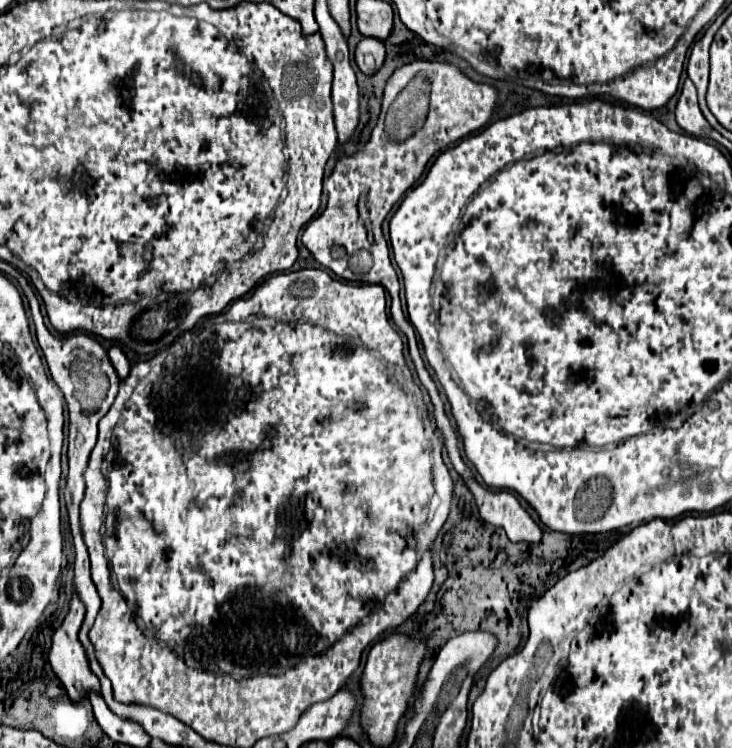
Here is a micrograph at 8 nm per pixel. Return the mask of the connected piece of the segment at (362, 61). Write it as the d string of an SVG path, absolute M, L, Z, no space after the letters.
M362 38L362 42L356 48L356 64L366 76L376 74L382 68L384 58L386 58L386 50L380 40Z

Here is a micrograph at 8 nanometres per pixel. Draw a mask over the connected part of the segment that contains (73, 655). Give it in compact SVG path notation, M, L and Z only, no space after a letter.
M74 594L66 620L62 622L62 626L52 636L52 650L50 650L50 664L52 664L54 672L56 672L56 676L62 680L62 684L64 684L64 688L66 688L72 702L80 702L80 700L88 698L88 692L92 692L92 690L96 694L100 694L100 680L90 670L84 646L78 640L78 630L82 626L82 620L84 620L84 604L80 604L78 596Z

